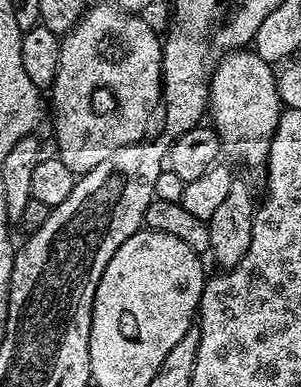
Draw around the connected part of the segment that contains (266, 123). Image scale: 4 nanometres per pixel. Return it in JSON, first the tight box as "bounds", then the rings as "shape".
{"bounds":[207,48,283,169],"shape":[[[243,48],[225,54],[225,56],[217,62],[217,70],[214,71],[213,77],[209,81],[209,107],[207,113],[210,118],[213,116],[213,125],[215,128],[217,128],[218,138],[216,137],[216,140],[219,142],[219,145],[219,140],[221,140],[222,147],[225,148],[231,156],[238,157],[238,159],[241,160],[243,164],[250,165],[250,167],[253,169],[259,168],[260,165],[262,168],[262,166],[264,166],[266,162],[268,162],[269,141],[273,137],[273,132],[275,131],[275,127],[279,123],[279,119],[281,118],[281,114],[283,112],[283,104],[280,99],[279,91],[277,90],[277,79],[278,74],[275,72],[274,66],[270,64],[270,62],[259,59],[259,55],[256,53],[256,51],[250,51],[248,48]]]}

